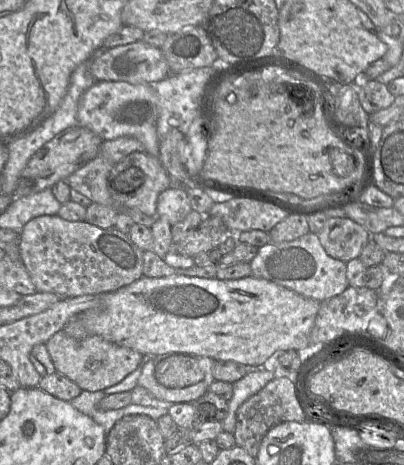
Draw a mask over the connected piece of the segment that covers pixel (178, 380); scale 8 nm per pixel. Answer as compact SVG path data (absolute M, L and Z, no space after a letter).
M174 354L160 360L155 367L155 380L168 388L186 388L204 380L197 356Z

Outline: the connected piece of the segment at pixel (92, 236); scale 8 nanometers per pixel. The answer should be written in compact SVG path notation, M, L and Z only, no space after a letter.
M57 215L39 216L25 224L18 246L21 260L37 292L54 293L62 299L106 294L143 276L143 252L116 228L102 229L85 221L67 221Z

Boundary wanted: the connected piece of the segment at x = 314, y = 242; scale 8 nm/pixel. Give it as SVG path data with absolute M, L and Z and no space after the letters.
M312 232L289 242L264 245L259 248L250 266L252 276L264 278L320 302L341 294L350 286L347 263L328 255L318 235Z

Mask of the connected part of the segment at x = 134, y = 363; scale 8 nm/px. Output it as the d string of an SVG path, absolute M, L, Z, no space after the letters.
M60 331L48 340L46 346L56 372L73 381L82 391L89 392L103 391L106 388L118 384L130 373L135 371L143 359L143 355L139 352L106 340L99 335L89 335L83 340L76 340L67 335L64 331Z

